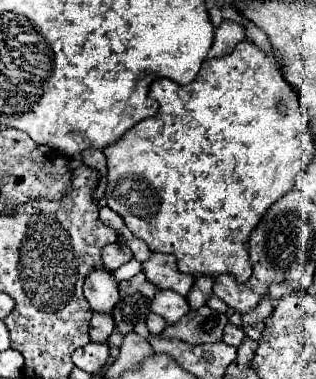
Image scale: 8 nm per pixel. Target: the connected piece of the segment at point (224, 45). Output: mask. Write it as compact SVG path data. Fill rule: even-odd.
M223 21L221 27L215 31L215 41L211 45L209 57L225 57L233 51L237 43L245 39L245 27L235 21Z

